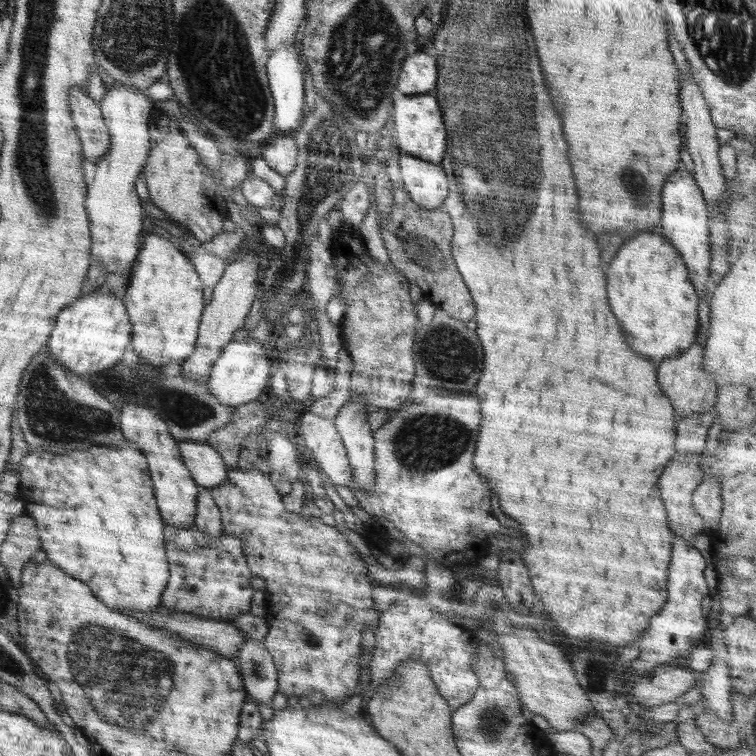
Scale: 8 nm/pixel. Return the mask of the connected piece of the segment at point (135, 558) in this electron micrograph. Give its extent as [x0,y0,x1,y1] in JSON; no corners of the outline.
[16,440,169,612]

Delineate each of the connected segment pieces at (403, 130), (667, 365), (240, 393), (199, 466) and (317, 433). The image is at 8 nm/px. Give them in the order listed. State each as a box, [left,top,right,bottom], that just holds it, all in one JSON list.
[[394,94,446,162],[658,338,718,416],[207,337,271,408],[179,441,228,489],[300,412,353,487]]

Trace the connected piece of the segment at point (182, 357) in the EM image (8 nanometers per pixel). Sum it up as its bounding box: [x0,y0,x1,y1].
[125,233,205,364]

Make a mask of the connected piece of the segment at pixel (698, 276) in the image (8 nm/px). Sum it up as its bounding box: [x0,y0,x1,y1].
[659,167,711,298]

